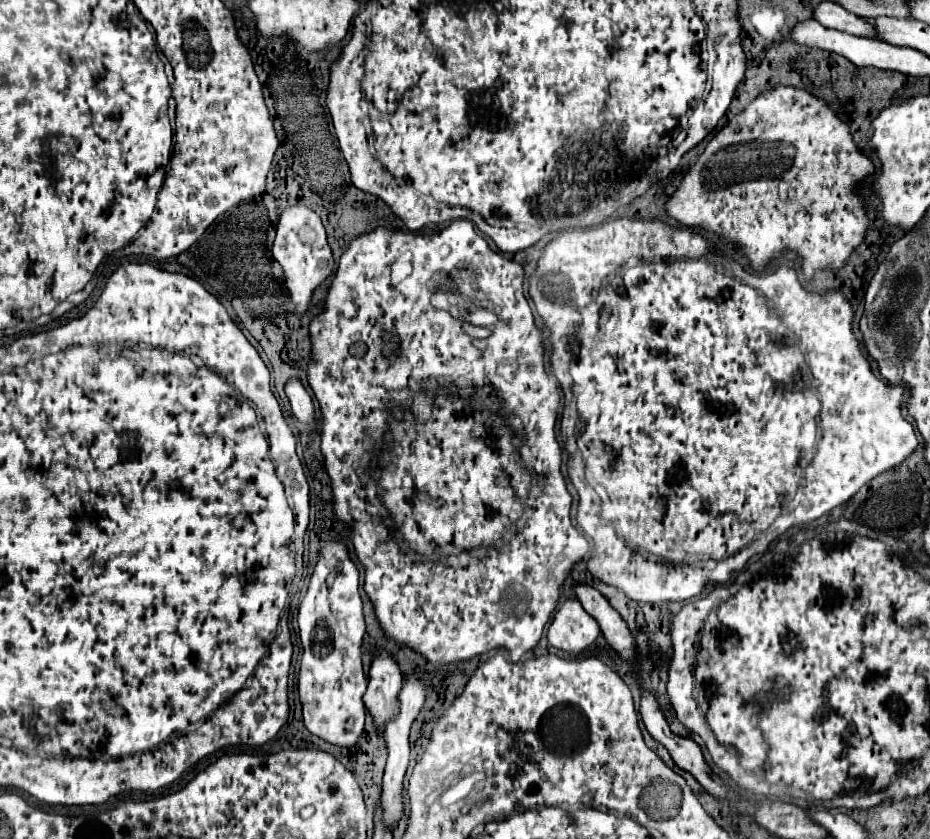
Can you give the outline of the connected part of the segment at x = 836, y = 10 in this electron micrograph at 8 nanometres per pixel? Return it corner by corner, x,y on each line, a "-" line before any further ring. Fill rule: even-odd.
832,1
820,3
814,9
814,19
820,21
828,29
846,31
846,33
852,33
852,35
858,35
858,37
878,39
876,37
876,27
872,27
872,23
868,23
864,17
854,15
852,11
844,9
838,3
832,3

